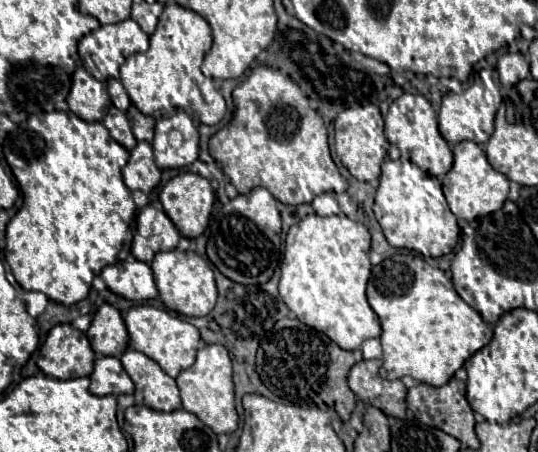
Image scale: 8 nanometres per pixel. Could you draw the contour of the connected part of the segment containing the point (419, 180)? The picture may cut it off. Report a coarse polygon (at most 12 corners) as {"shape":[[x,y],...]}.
{"shape":[[386,160],[374,215],[424,258],[460,238],[438,178]]}

